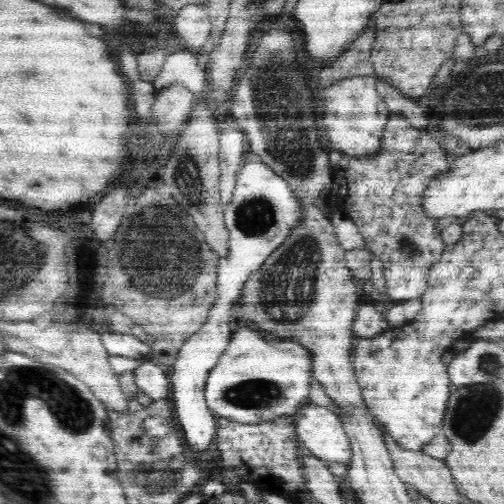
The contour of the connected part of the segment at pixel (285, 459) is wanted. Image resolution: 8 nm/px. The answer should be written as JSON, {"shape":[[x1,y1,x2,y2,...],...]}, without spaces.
{"shape":[[306,398,294,416,249,426,226,417,216,417,216,448,220,454,219,461,222,462,221,473,217,477,228,486,228,490,240,490,238,484,248,480,259,489,276,492,290,501,304,500,307,497,305,495,309,495,301,459,298,458,296,429,296,420,306,404,312,402]]}

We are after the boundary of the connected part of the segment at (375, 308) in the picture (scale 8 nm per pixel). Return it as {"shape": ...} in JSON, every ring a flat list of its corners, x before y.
{"shape":[[365,299,361,302,353,320,351,334,359,338,372,338,390,328,382,305]]}

